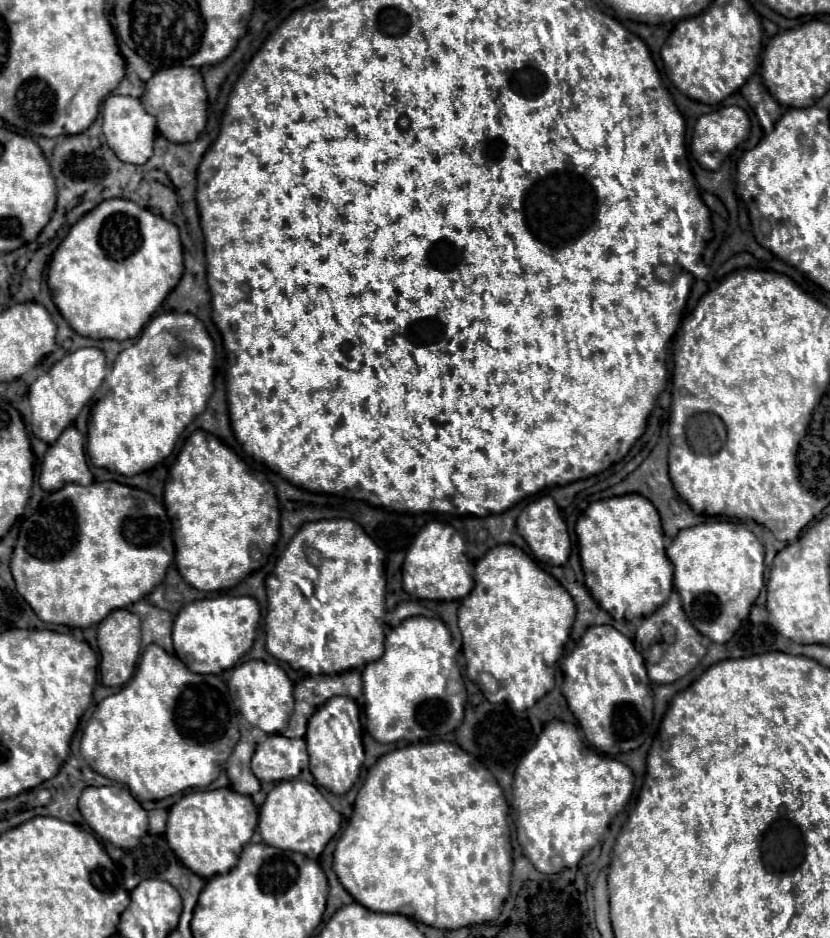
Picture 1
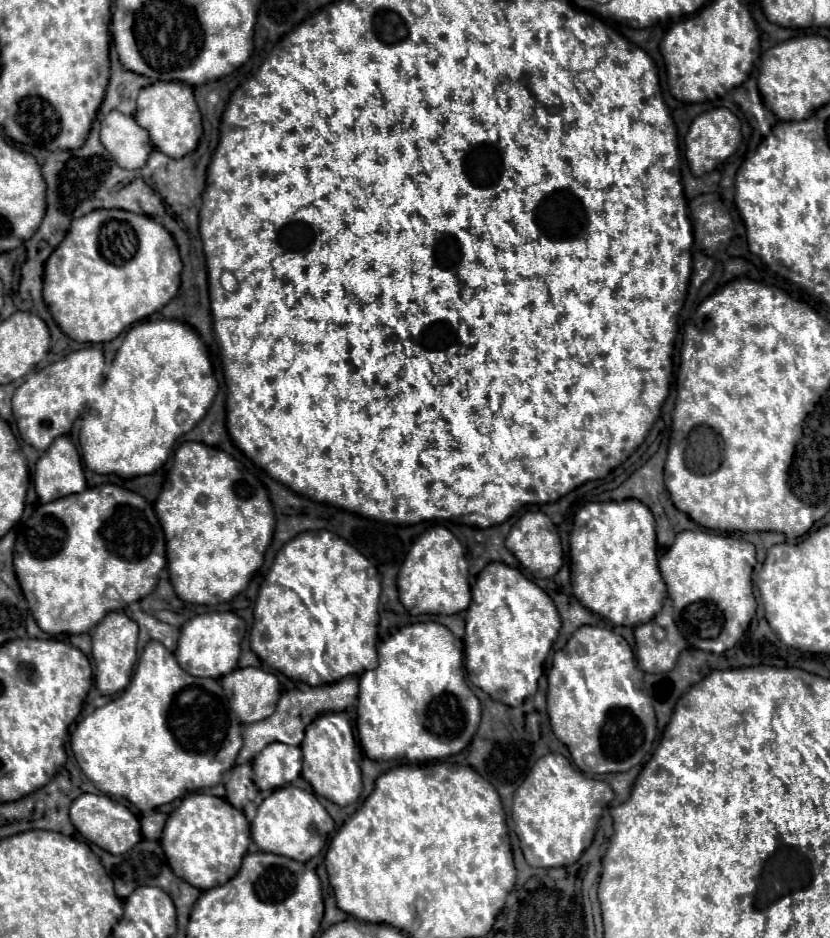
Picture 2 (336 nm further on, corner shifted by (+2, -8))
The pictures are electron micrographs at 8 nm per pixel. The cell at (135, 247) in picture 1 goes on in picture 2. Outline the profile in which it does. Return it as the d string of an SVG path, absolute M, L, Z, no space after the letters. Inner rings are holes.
M93 210L71 222L65 240L45 262L43 298L59 328L75 342L109 342L127 326L161 310L181 284L181 258L173 236L153 218L127 210Z

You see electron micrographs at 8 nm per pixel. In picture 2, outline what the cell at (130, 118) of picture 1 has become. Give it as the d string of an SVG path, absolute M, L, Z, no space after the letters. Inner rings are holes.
M117 110L109 112L101 122L101 144L113 160L127 170L145 166L153 150L147 130L143 130L133 116Z

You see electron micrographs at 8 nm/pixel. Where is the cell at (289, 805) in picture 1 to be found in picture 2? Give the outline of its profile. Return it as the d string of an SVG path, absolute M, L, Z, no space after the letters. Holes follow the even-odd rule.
M295 786L277 788L269 798L265 798L250 824L251 838L261 852L279 854L297 862L307 862L317 856L333 830L335 824L315 794Z

